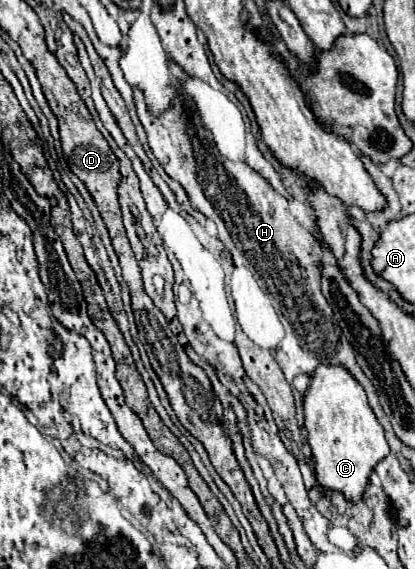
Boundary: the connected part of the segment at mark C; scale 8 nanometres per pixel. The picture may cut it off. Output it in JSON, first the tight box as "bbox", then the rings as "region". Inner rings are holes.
{"bbox":[303,364,389,502],"region":[[[319,364],[305,392],[303,406],[319,486],[341,490],[353,502],[361,500],[375,464],[389,454],[383,426],[367,402],[365,388],[341,364]]]}

